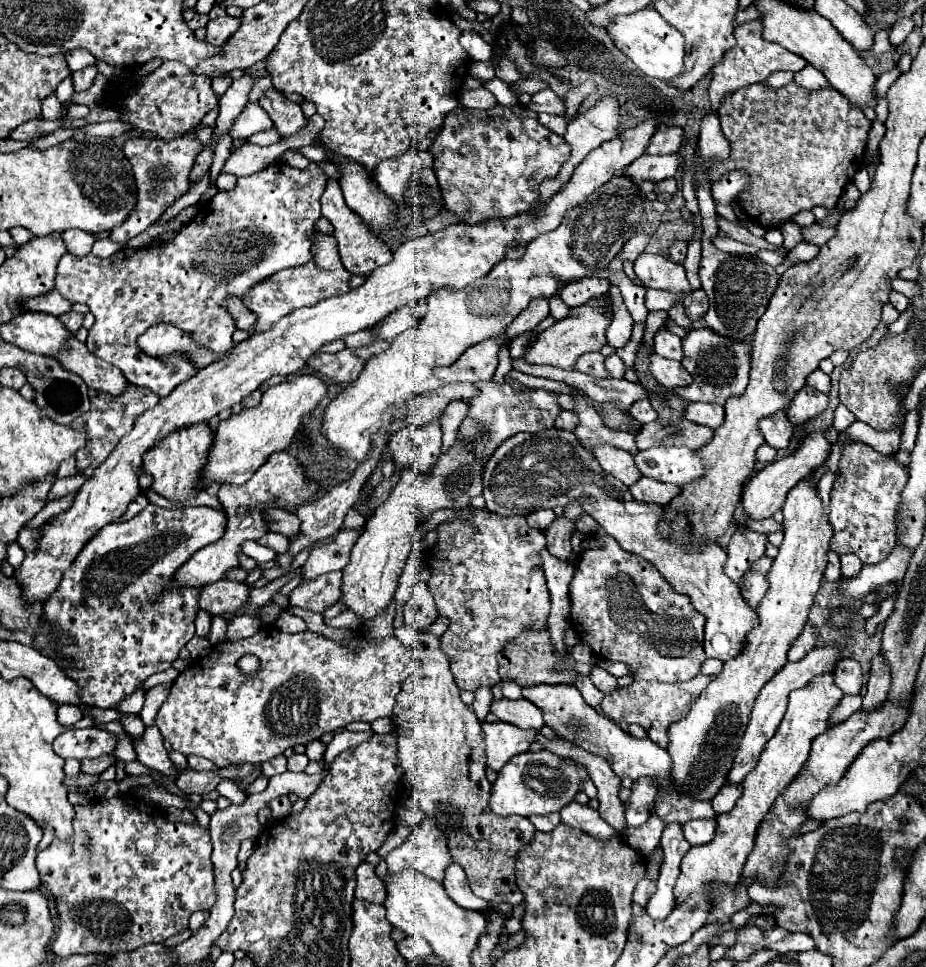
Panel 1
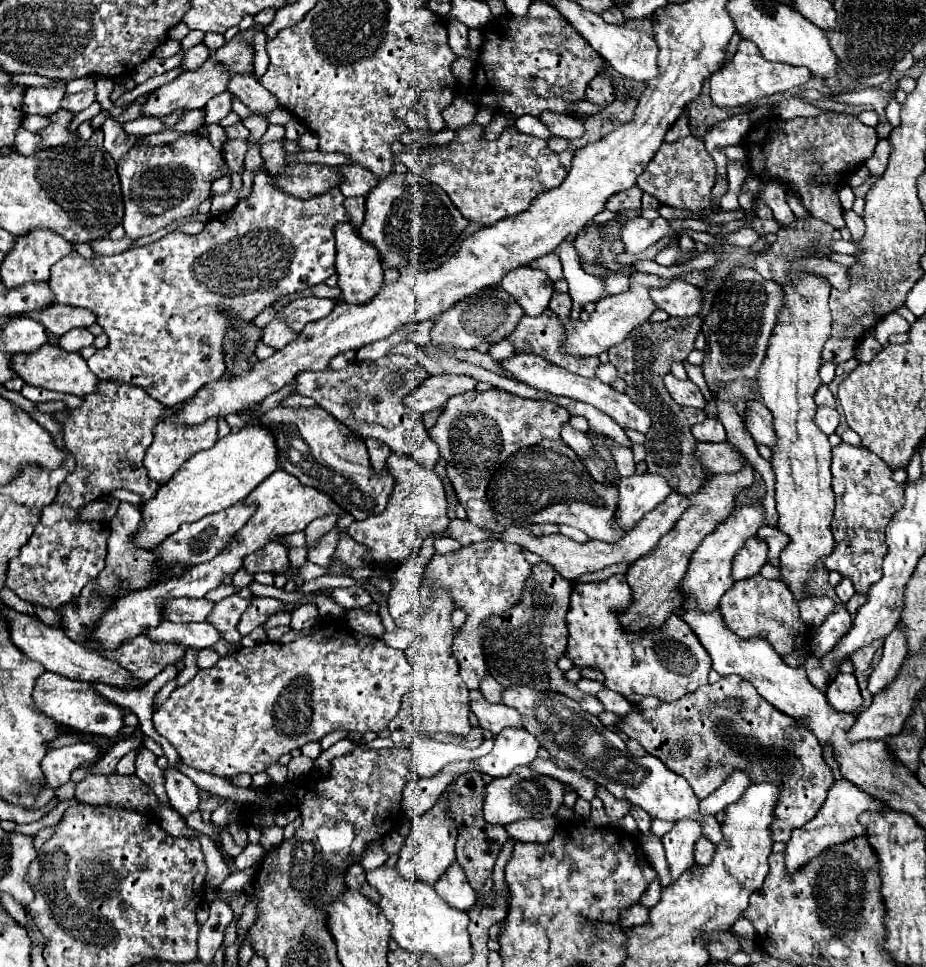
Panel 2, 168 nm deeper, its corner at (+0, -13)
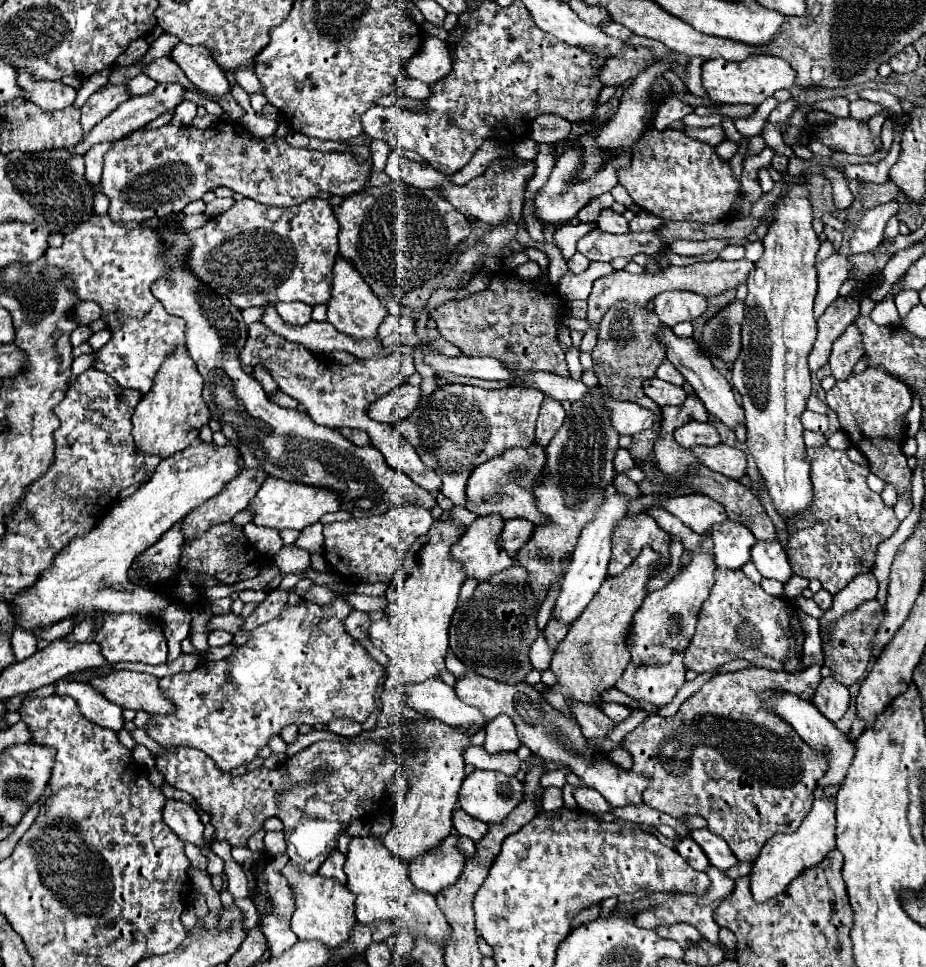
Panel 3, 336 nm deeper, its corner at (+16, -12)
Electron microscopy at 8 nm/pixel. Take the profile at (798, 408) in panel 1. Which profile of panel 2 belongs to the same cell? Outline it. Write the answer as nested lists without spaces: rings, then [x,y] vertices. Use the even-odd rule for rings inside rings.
[[[818,407],[816,411],[816,425],[826,433],[834,433],[836,427],[840,425],[840,415],[836,409],[830,409],[830,407]]]

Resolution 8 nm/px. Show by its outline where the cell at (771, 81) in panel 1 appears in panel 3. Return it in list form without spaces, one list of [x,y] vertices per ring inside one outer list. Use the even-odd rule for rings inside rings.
[[[686,126],[684,132],[686,132],[688,136],[692,136],[692,138],[696,138],[696,140],[702,140],[702,142],[710,144],[710,146],[718,146],[718,144],[724,142],[724,138],[726,138],[726,136],[724,136],[724,130],[722,130],[722,128],[714,128],[714,126],[710,126],[710,128]]]

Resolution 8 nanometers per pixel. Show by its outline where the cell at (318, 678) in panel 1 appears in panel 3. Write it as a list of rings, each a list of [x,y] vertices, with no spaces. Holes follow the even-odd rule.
[[[336,596],[334,602],[330,606],[318,606],[314,602],[308,602],[308,600],[302,600],[298,606],[286,606],[282,610],[282,614],[278,618],[274,618],[272,622],[264,624],[264,626],[258,626],[256,630],[250,632],[250,638],[244,646],[240,646],[232,656],[224,658],[224,660],[212,660],[212,662],[202,662],[200,668],[192,670],[192,672],[178,672],[174,676],[166,676],[160,680],[160,692],[172,702],[174,706],[174,712],[170,714],[150,714],[150,724],[146,728],[146,734],[156,740],[162,748],[166,750],[176,750],[180,746],[188,746],[188,748],[196,748],[196,750],[202,750],[206,752],[214,762],[216,766],[220,766],[220,770],[224,772],[230,772],[242,764],[250,764],[258,752],[268,746],[270,738],[272,736],[278,736],[280,730],[288,724],[296,724],[296,726],[302,726],[302,724],[310,724],[310,726],[316,726],[316,724],[328,724],[332,722],[334,718],[348,718],[348,720],[354,720],[354,722],[364,722],[374,710],[376,710],[376,690],[378,690],[378,684],[384,676],[384,668],[344,630],[344,618],[348,616],[352,608],[348,606],[348,602],[344,600],[344,596]]]

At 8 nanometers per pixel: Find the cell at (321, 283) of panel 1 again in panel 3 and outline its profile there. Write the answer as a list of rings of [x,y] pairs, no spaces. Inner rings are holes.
[[[278,302],[278,314],[282,316],[284,322],[288,324],[308,324],[312,320],[312,306],[304,304],[304,302],[292,302],[292,304],[284,304]]]

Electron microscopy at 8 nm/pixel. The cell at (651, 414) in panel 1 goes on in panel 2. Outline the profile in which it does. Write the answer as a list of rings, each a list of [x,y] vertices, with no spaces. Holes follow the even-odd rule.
[[[532,353],[512,355],[510,359],[502,359],[500,367],[506,373],[506,377],[512,377],[512,379],[516,379],[520,383],[526,383],[526,385],[530,385],[530,387],[534,387],[534,389],[538,389],[542,393],[552,393],[556,397],[568,397],[568,399],[582,401],[582,403],[588,403],[588,405],[600,409],[602,413],[610,415],[622,429],[634,429],[634,431],[646,433],[650,429],[650,425],[652,425],[652,419],[644,409],[636,407],[636,403],[632,403],[626,393],[614,391],[610,385],[602,383],[598,377],[584,379],[584,377],[574,375],[570,371],[564,371],[564,369],[556,367],[554,363],[548,363],[546,359],[540,359],[538,355],[532,355]]]

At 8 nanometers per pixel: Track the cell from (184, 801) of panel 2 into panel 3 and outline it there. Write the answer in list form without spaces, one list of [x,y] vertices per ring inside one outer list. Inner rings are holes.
[[[168,798],[166,800],[166,806],[162,810],[162,816],[164,816],[164,822],[186,842],[192,842],[196,846],[202,846],[206,844],[202,832],[204,832],[204,824],[200,822],[198,818],[198,812],[188,806],[186,802],[182,800],[172,800]]]

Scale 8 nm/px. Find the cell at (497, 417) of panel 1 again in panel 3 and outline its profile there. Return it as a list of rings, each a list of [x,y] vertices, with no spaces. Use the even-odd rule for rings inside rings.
[[[450,384],[444,388],[436,388],[428,400],[418,404],[418,408],[404,418],[404,422],[396,424],[396,432],[402,434],[402,438],[408,438],[412,446],[416,446],[416,452],[420,454],[422,462],[432,468],[442,478],[442,494],[454,502],[454,506],[466,506],[464,488],[472,474],[472,470],[478,464],[484,464],[486,460],[500,456],[508,448],[528,448],[536,440],[536,418],[542,406],[544,394],[540,390],[524,390],[524,386],[510,386],[502,390],[484,390],[478,386],[468,384]]]

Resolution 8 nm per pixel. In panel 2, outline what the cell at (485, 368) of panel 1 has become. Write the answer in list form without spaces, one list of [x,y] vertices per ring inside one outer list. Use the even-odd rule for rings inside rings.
[[[434,375],[434,377],[428,377],[422,385],[418,385],[412,393],[408,393],[404,403],[412,411],[424,415],[432,409],[442,407],[450,397],[464,391],[472,391],[474,385],[476,385],[476,379],[458,377],[458,375]]]

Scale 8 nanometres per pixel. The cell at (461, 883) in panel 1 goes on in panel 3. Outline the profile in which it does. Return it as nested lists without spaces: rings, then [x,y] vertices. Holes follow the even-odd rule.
[[[448,836],[436,850],[424,854],[424,858],[416,858],[416,862],[408,866],[410,880],[418,890],[436,896],[444,888],[456,884],[464,862],[464,856],[456,850],[456,838]]]

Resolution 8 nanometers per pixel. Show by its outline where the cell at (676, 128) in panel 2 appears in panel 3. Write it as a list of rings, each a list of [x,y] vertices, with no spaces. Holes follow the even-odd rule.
[[[666,96],[664,102],[660,102],[660,106],[656,108],[656,116],[654,116],[654,128],[656,130],[666,130],[670,124],[682,120],[686,114],[692,112],[692,108],[684,104],[680,98],[676,96]]]

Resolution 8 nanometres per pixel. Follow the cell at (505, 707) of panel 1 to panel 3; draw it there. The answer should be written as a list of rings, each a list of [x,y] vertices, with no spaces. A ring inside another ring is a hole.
[[[434,678],[432,682],[420,682],[420,686],[408,686],[406,696],[410,708],[440,722],[446,722],[448,726],[470,730],[474,726],[482,728],[488,722],[478,708],[464,704],[456,696],[454,688],[450,688],[438,678]]]

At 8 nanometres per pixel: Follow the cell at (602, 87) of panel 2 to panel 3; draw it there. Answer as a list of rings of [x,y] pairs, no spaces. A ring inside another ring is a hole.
[[[628,46],[628,50],[620,54],[620,58],[610,58],[596,72],[596,76],[604,86],[620,86],[628,82],[630,78],[636,78],[636,74],[640,74],[640,70],[644,70],[644,66],[652,62],[652,58],[654,58],[652,52],[646,48]]]

